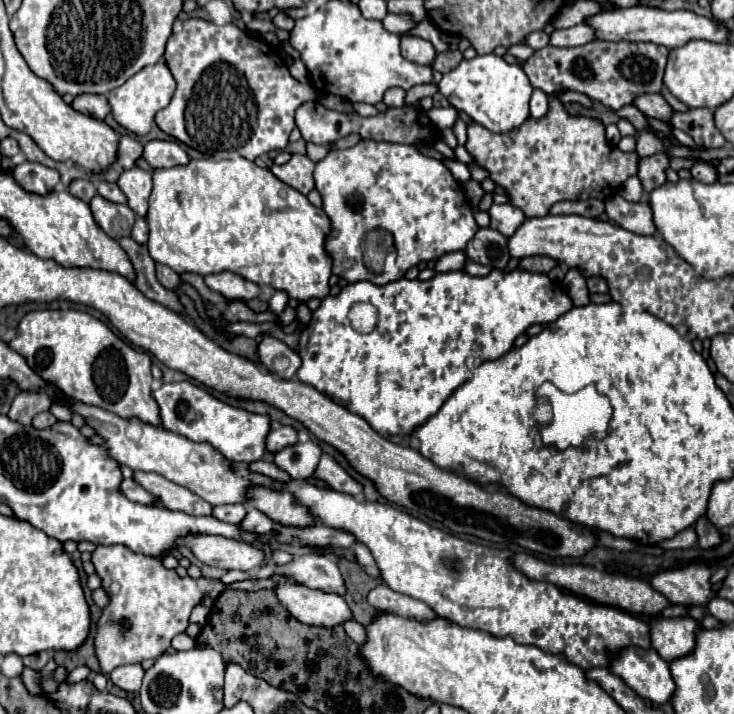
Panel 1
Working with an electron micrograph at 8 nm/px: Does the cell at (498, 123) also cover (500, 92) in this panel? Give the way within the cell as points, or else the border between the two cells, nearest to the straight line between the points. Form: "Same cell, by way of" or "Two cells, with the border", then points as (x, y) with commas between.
Same cell, by way of (494, 107)

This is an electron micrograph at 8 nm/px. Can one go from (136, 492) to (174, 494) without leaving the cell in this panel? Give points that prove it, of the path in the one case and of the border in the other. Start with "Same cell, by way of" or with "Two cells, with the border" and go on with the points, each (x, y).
Two cells, with the border (133, 478), (140, 485), (142, 485), (144, 489), (147, 489), (150, 493), (153, 493), (156, 497), (158, 497), (158, 499), (161, 500), (160, 505)

